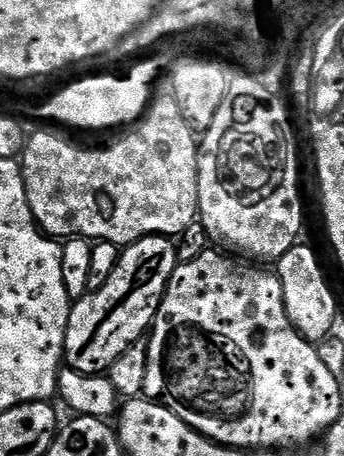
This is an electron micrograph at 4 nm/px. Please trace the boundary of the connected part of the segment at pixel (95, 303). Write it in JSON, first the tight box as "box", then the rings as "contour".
{"box":[64,236,179,376],"contour":[[[148,236],[128,245],[103,286],[72,301],[65,331],[64,363],[88,376],[108,373],[109,367],[153,326],[169,279],[179,261],[176,243],[168,236]]]}

